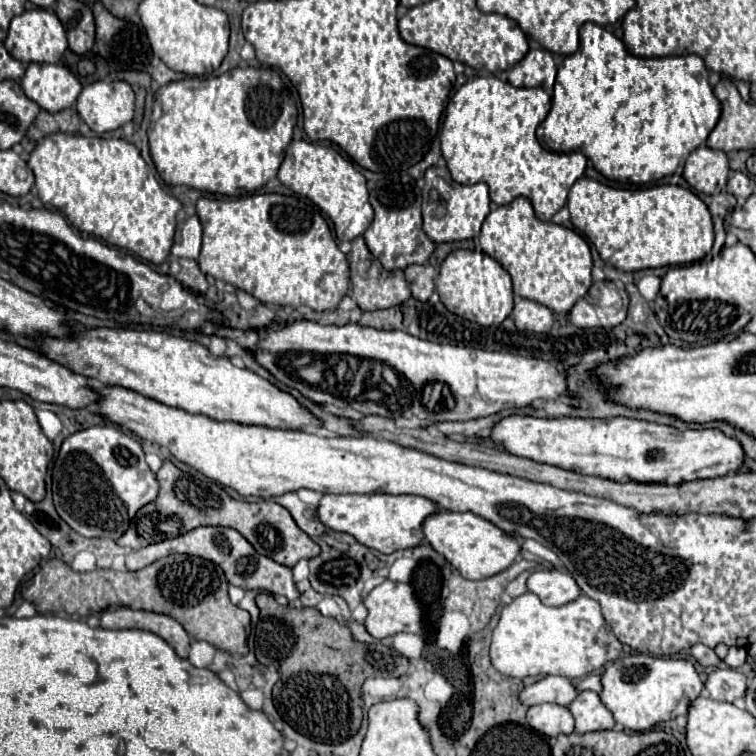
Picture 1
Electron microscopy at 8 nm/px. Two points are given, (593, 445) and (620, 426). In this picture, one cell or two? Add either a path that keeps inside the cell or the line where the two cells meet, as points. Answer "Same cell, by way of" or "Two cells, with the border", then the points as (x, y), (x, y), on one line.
Same cell, by way of (601, 446)

